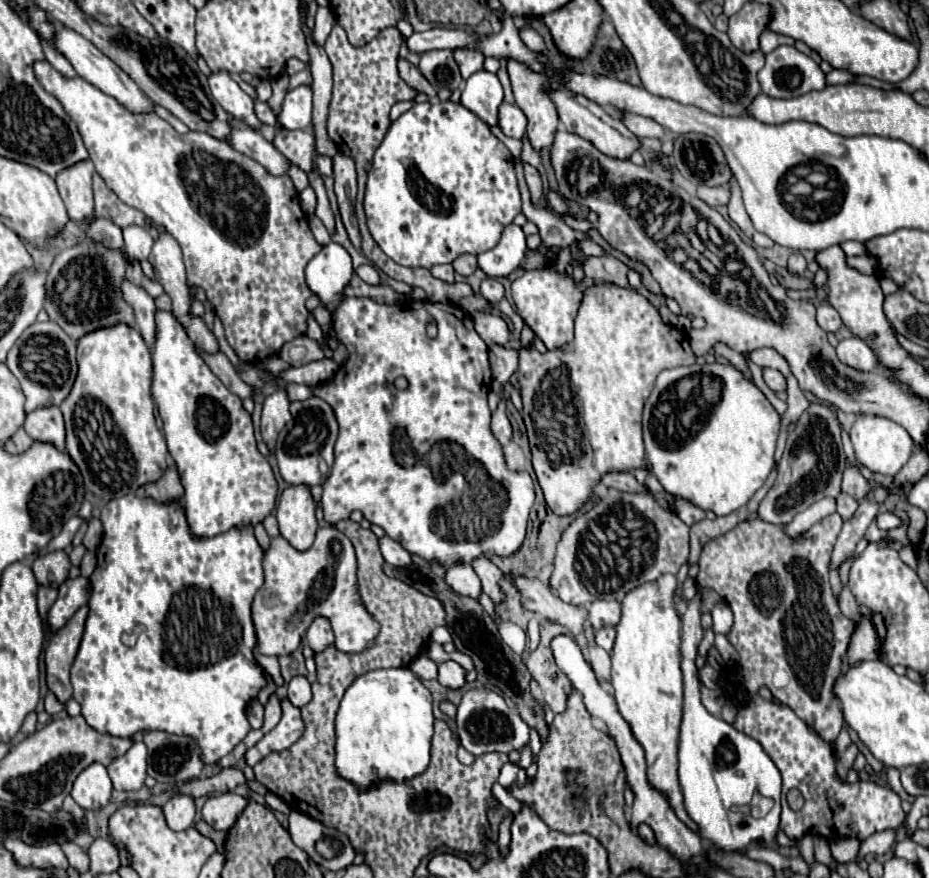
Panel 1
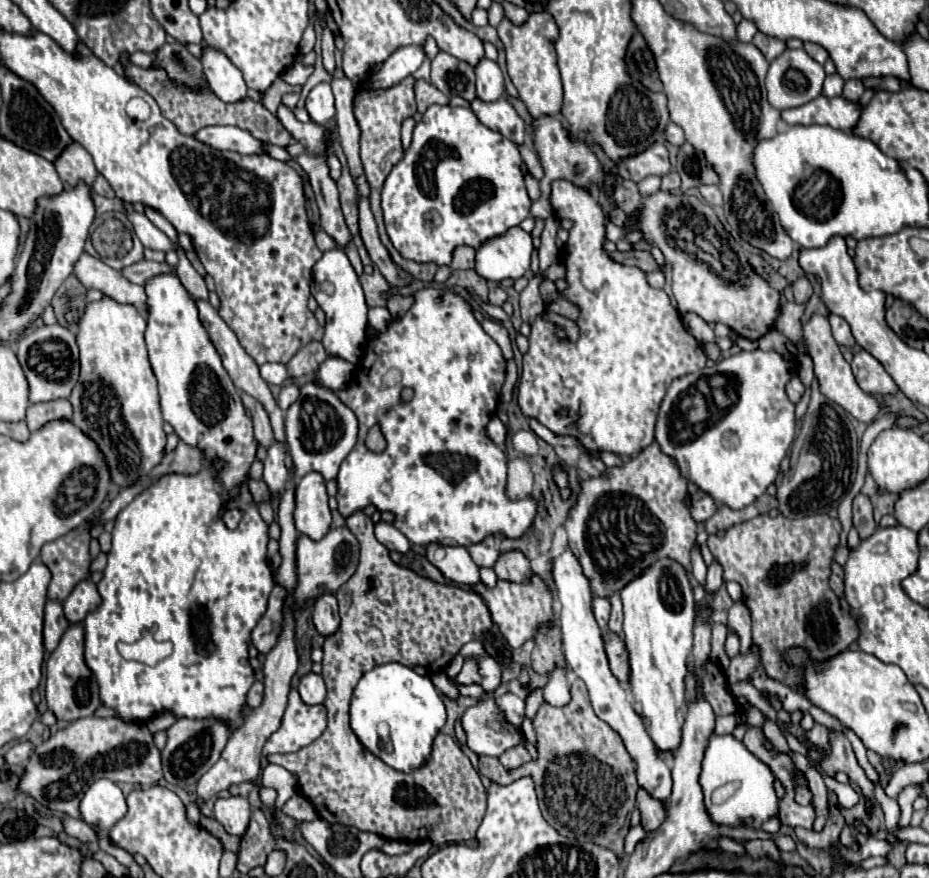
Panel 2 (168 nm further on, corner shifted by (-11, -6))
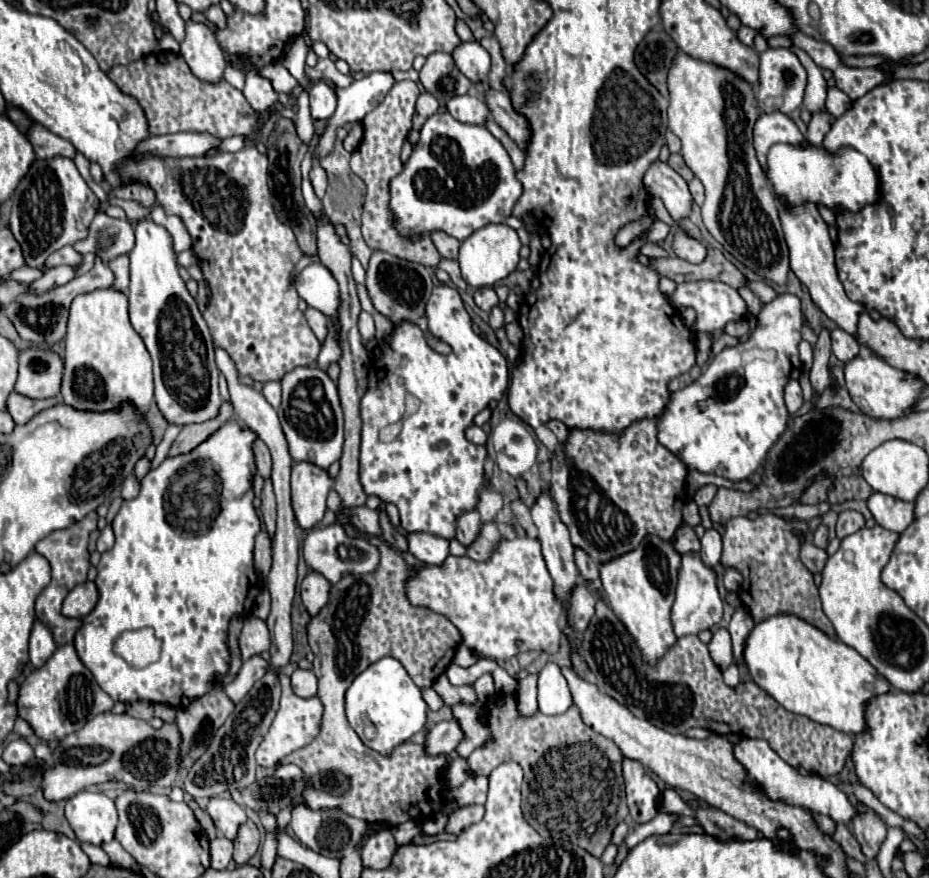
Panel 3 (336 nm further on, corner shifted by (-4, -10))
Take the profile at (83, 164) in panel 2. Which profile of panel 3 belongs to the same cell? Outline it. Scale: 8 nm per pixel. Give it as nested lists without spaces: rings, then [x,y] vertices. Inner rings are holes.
[[[33,123],[31,133],[25,133],[25,135],[27,135],[29,143],[33,145],[33,151],[39,159],[49,159],[55,155],[63,155],[63,157],[71,157],[71,159],[75,157],[75,147],[67,139],[47,131],[39,123]]]

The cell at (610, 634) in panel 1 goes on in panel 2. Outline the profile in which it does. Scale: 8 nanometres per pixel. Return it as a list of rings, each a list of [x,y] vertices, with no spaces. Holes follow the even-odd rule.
[[[612,595],[610,603],[612,603],[612,613],[610,613],[610,623],[608,623],[610,633],[622,635],[622,601],[620,601],[620,595]]]

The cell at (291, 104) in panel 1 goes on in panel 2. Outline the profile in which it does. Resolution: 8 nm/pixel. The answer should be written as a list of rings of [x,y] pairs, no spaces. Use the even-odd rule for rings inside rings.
[[[318,83],[306,97],[306,111],[310,121],[316,125],[326,125],[334,117],[334,95],[330,83]]]

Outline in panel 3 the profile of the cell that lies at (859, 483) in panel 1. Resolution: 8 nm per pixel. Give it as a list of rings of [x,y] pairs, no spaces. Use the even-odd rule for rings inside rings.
[[[843,511],[843,513],[839,513],[839,521],[837,521],[837,529],[835,529],[837,539],[843,539],[843,537],[847,537],[847,535],[851,535],[851,533],[863,529],[863,527],[865,527],[865,519],[863,519],[861,513]]]

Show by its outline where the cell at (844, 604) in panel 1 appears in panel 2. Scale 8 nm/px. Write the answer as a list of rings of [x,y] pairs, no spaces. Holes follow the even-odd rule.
[[[834,561],[832,563],[832,575],[830,575],[830,587],[838,597],[844,599],[844,569]]]

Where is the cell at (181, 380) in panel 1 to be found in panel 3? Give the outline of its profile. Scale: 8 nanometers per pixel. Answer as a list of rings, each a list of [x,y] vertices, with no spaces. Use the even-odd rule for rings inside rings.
[[[139,219],[135,225],[135,245],[129,253],[131,285],[129,285],[129,315],[133,329],[141,335],[151,359],[153,359],[153,379],[155,379],[155,401],[169,423],[189,425],[217,417],[221,395],[217,387],[219,369],[215,365],[213,341],[207,329],[207,323],[197,309],[195,299],[189,295],[185,281],[179,275],[177,253],[173,249],[171,235],[161,225],[155,225],[151,219]]]

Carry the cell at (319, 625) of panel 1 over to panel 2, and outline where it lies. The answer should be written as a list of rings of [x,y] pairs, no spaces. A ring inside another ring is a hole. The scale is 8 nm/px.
[[[320,595],[314,603],[314,625],[322,637],[328,637],[338,631],[340,617],[338,617],[338,603],[334,595]]]

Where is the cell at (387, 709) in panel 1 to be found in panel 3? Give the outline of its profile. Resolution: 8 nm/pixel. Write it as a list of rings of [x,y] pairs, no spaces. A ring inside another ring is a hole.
[[[393,657],[379,659],[377,663],[369,665],[363,673],[359,673],[353,679],[351,687],[345,693],[345,709],[347,709],[347,719],[351,727],[357,731],[357,735],[361,737],[361,741],[383,755],[387,755],[405,739],[421,731],[427,719],[427,703],[421,697],[421,689],[413,683],[405,667]],[[367,721],[373,723],[375,727],[373,739],[365,737]]]

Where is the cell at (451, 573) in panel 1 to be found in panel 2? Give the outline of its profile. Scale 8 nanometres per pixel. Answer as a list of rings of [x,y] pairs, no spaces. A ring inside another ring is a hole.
[[[432,543],[428,549],[428,561],[436,565],[446,579],[460,587],[474,587],[480,583],[480,569],[468,555],[466,547],[444,547]]]

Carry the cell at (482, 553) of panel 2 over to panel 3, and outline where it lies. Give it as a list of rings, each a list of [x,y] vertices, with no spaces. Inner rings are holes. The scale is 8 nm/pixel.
[[[471,509],[471,513],[463,513],[463,517],[459,517],[459,521],[455,521],[457,529],[455,529],[455,537],[463,543],[463,545],[471,545],[473,539],[477,537],[479,529],[481,529],[481,517],[475,509]]]

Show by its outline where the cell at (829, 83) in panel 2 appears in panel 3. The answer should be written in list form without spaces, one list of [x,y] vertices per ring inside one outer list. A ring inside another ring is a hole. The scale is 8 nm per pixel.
[[[791,45],[789,49],[799,57],[799,61],[803,63],[803,67],[807,71],[807,87],[805,87],[803,107],[811,109],[811,113],[817,113],[825,107],[825,97],[827,97],[827,81],[823,79],[821,67],[817,67],[803,49],[799,49],[795,45]]]

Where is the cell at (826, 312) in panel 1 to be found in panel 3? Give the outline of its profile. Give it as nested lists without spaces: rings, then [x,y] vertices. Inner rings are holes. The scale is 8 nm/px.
[[[833,329],[831,331],[831,341],[833,341],[833,355],[841,361],[841,363],[849,363],[851,359],[855,359],[861,351],[857,339],[853,335],[849,335],[843,329]]]

